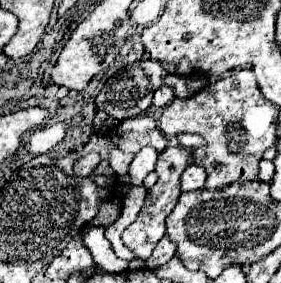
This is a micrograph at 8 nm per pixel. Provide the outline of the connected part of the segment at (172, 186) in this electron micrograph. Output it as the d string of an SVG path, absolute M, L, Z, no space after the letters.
M166 147L160 157L158 157L158 163L156 163L156 173L158 173L158 181L154 183L152 189L148 189L148 195L146 195L146 201L136 217L136 221L132 225L128 225L122 233L122 243L134 251L134 255L138 259L148 259L156 247L156 243L162 239L162 235L166 233L166 225L164 225L164 219L168 213L172 213L178 197L180 197L180 175L182 171L192 163L192 157L188 155L186 149L182 147Z

